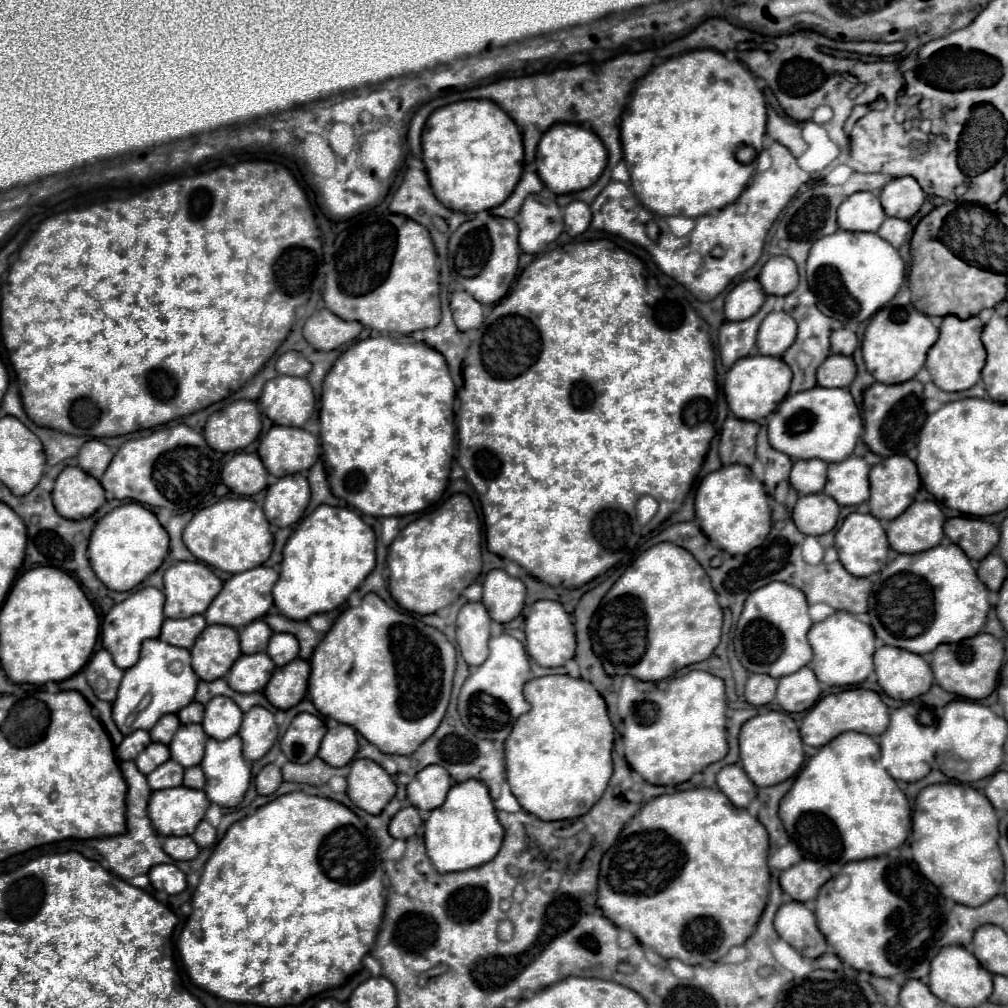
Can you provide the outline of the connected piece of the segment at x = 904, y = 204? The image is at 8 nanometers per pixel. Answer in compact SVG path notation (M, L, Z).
M910 176L890 180L882 192L880 202L886 216L898 216L902 220L910 220L916 216L924 204L924 192L918 182Z

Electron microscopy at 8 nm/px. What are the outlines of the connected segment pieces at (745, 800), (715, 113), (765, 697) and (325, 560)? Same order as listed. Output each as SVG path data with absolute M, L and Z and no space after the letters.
M740 764L724 766L716 774L716 784L730 798L730 802L738 808L746 808L756 798L756 786L746 776Z
M692 50L686 52L678 58L670 58L650 70L642 80L638 80L636 90L632 94L630 104L626 106L622 114L622 124L620 124L620 136L622 136L622 150L624 150L624 160L630 166L630 188L638 196L638 200L654 214L658 216L688 216L688 218L698 218L702 214L708 214L710 210L720 210L726 208L726 204L732 204L748 186L750 178L756 172L756 156L762 152L764 144L764 134L766 134L766 102L762 92L756 86L756 78L752 72L742 66L740 62L730 62L722 52L716 50Z
M752 674L746 682L746 702L752 706L764 706L768 702L772 702L776 694L776 680L770 676L762 676L762 674Z
M318 506L306 516L284 546L280 578L272 588L274 606L290 620L308 620L314 614L332 612L342 606L350 592L374 570L374 530L350 508Z

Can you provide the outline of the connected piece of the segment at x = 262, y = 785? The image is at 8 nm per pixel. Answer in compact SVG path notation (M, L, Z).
M274 764L264 766L264 768L258 772L258 776L256 776L254 782L256 782L256 792L258 792L260 796L272 794L272 792L280 786L280 782L282 782L280 768L274 766Z

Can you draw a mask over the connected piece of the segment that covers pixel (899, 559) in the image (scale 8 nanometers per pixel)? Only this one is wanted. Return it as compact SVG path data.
M956 544L934 546L918 554L898 554L872 580L878 618L878 622L872 622L872 628L876 636L888 646L914 654L928 654L938 644L976 636L990 610L988 588L978 580L971 560Z

